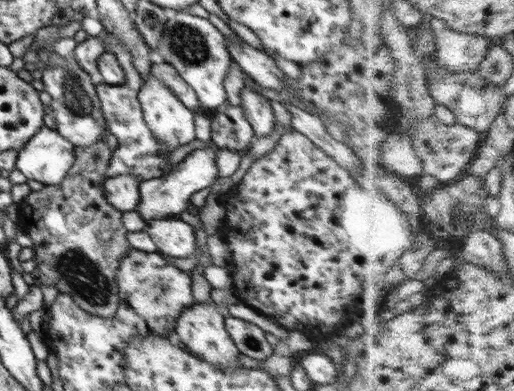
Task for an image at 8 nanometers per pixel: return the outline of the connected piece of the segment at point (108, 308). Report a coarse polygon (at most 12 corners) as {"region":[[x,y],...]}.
{"region":[[74,146],[20,202],[35,278],[97,317],[132,248],[105,195],[113,151]]}

